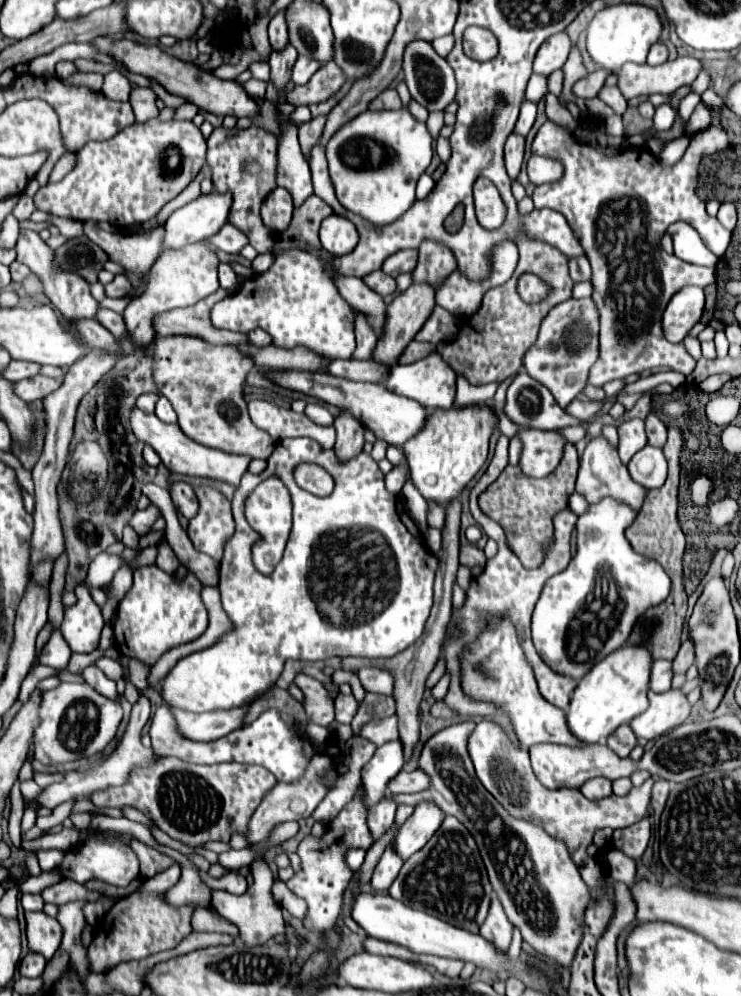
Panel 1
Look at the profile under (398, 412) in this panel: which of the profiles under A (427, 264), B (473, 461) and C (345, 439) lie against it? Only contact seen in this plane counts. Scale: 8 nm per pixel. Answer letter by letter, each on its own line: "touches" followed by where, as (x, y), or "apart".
A: apart
B: touches (420, 432)
C: touches (355, 416)

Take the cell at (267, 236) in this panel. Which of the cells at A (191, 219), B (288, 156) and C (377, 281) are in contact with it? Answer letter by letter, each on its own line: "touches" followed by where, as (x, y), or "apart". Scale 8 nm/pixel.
A: touches (230, 199)
B: touches (278, 162)
C: apart

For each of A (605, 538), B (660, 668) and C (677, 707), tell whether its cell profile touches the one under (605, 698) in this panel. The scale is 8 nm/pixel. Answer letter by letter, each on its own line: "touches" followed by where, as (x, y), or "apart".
A: touches (599, 661)
B: touches (648, 674)
C: touches (644, 710)

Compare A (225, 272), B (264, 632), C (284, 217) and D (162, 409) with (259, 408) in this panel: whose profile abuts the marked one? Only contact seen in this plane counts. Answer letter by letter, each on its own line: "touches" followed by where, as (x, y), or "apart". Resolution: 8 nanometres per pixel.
A: apart
B: touches (306, 436)
C: apart
D: apart

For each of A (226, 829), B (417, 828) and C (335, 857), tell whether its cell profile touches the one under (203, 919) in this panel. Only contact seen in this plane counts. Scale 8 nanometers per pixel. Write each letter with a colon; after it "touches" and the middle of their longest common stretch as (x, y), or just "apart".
A: apart
B: apart
C: apart

